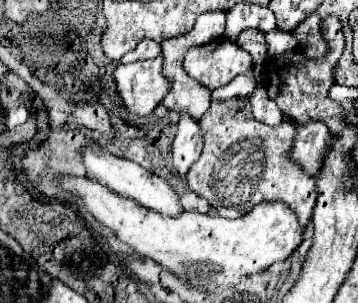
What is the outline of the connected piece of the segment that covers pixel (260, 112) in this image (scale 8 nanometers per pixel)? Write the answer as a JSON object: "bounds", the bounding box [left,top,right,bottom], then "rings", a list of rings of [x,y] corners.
{"bounds":[250,85,282,125],"rings":[[[262,85],[256,87],[256,97],[254,95],[250,97],[250,105],[252,105],[252,111],[258,121],[262,121],[266,125],[282,123],[282,111],[276,107],[276,103],[272,99],[268,99],[266,89]]]}

